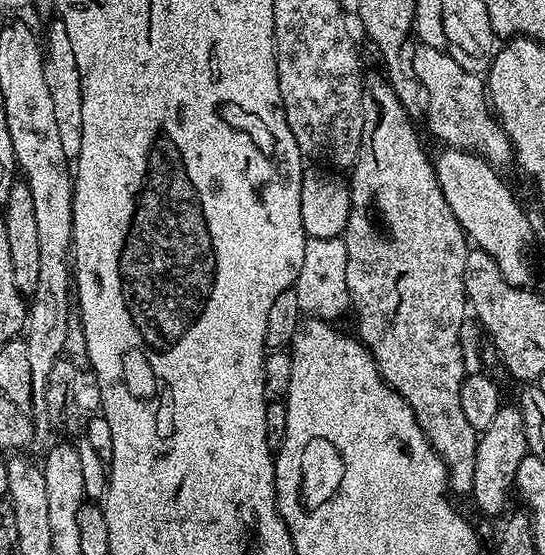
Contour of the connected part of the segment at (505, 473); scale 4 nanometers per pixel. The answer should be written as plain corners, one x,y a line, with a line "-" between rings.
502,403
499,414
491,421
491,426
477,437
475,450
475,482
471,498
477,502
477,508
485,516
497,516
509,504
517,482
519,462
528,453
527,434
523,430
523,414
516,403

